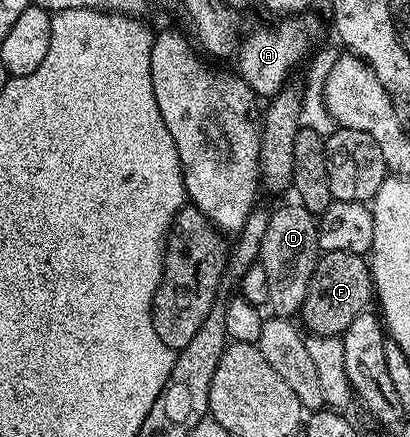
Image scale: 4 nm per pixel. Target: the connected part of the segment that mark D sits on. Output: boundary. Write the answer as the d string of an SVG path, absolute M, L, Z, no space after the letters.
M301 204L282 206L268 220L258 262L264 268L270 293L269 309L277 317L293 319L301 311L308 296L308 284L320 257L318 248L318 219Z

